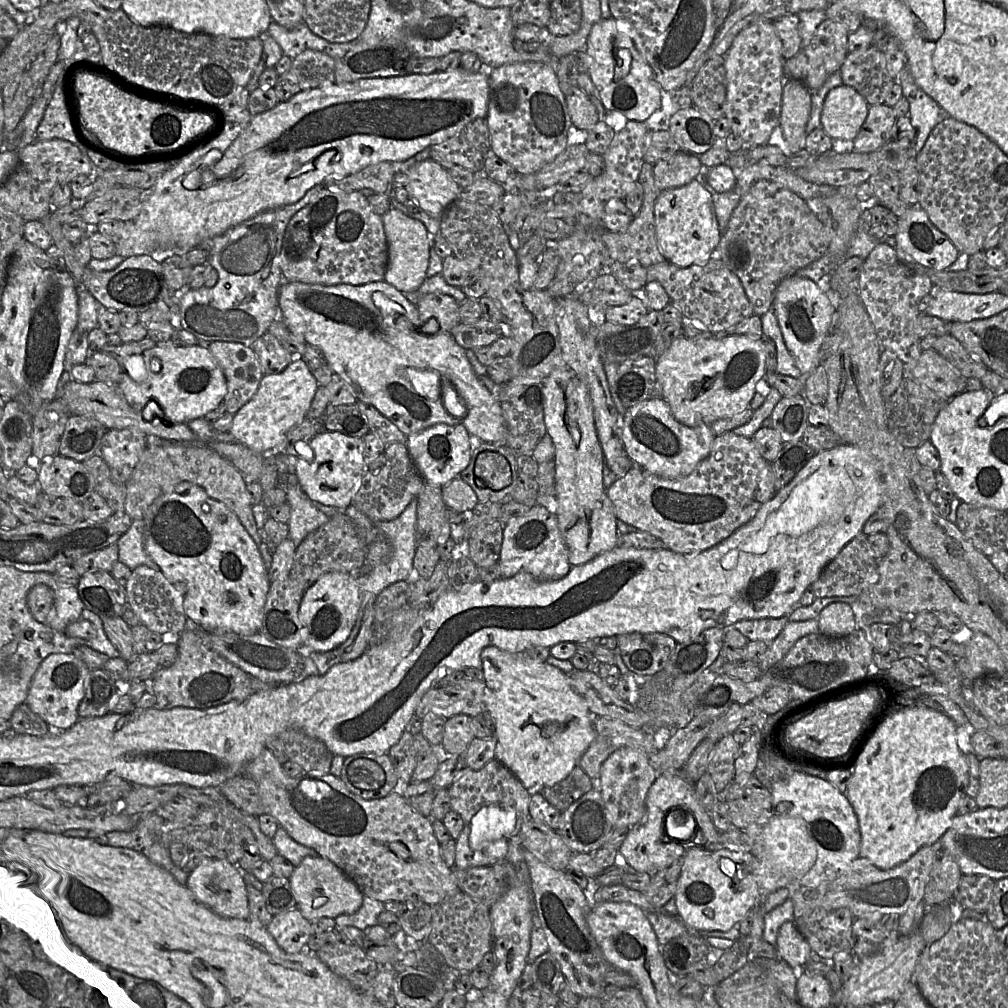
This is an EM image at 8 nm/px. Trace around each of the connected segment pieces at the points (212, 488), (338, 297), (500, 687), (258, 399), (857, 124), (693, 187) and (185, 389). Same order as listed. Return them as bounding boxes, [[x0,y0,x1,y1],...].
[[125,442,262,546],[278,282,506,444],[481,646,595,789],[229,358,319,455],[821,85,869,141],[655,178,722,267],[117,341,227,423]]

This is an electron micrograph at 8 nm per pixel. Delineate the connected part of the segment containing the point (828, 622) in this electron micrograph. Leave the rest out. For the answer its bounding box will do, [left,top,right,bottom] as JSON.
[817,603,857,637]

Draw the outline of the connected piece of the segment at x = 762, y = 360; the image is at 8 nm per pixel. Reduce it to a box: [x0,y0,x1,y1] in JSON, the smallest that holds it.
[656,333,766,427]

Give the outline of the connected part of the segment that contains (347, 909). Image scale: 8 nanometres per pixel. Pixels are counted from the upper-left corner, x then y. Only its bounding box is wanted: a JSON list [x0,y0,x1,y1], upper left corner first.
[290,855,364,922]

